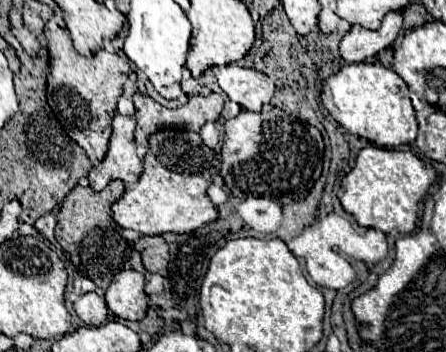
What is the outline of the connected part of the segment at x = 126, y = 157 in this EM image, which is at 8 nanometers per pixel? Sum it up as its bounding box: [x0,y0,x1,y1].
[88,114,142,190]

